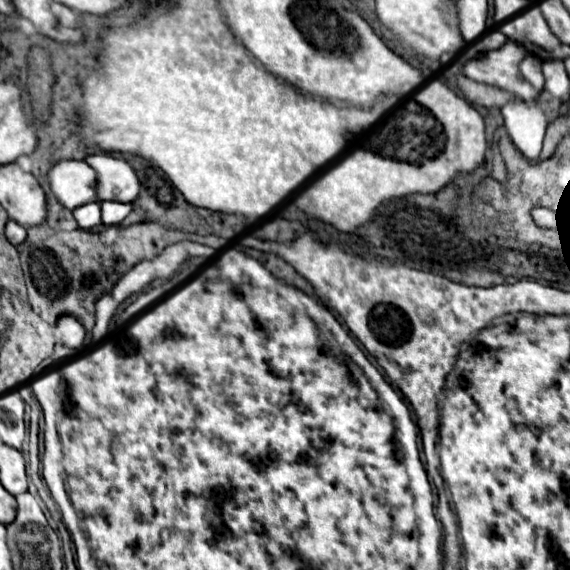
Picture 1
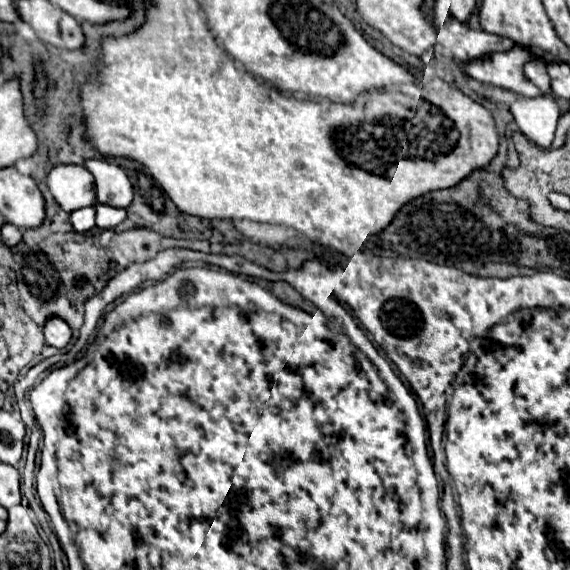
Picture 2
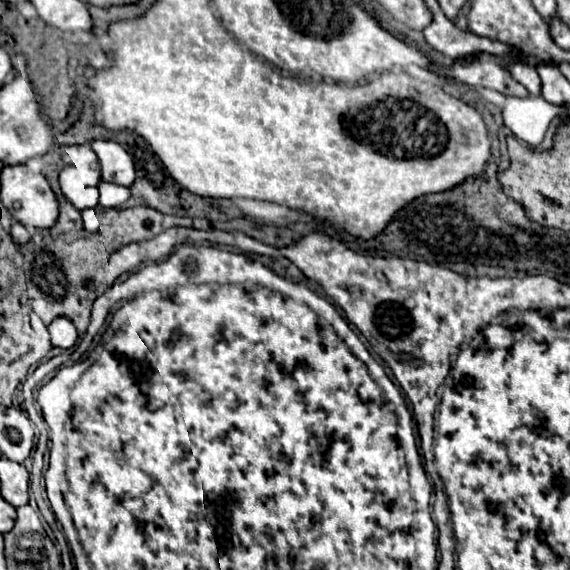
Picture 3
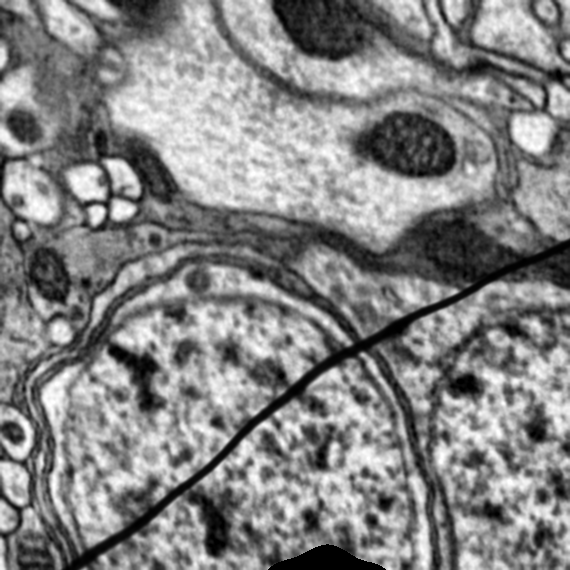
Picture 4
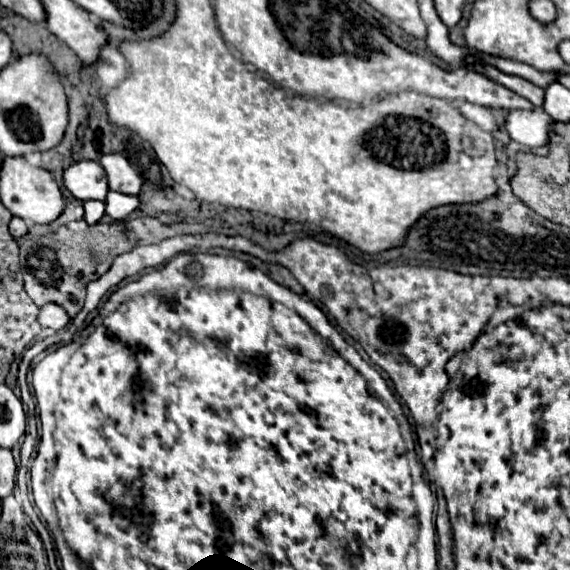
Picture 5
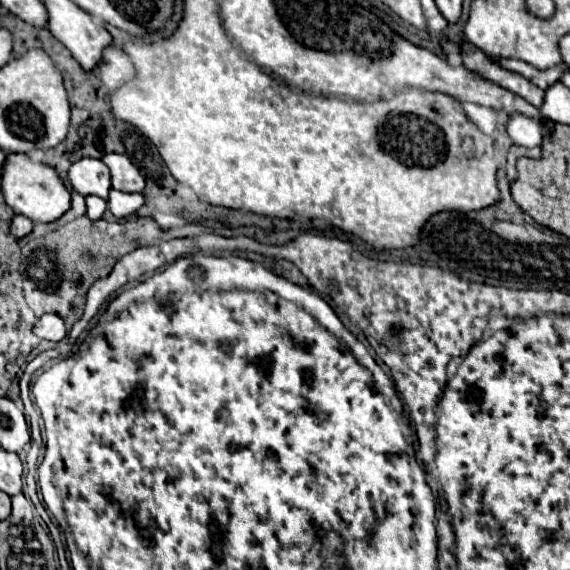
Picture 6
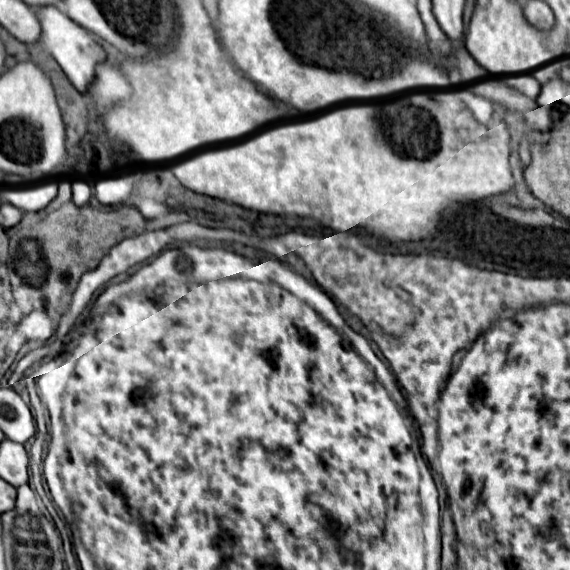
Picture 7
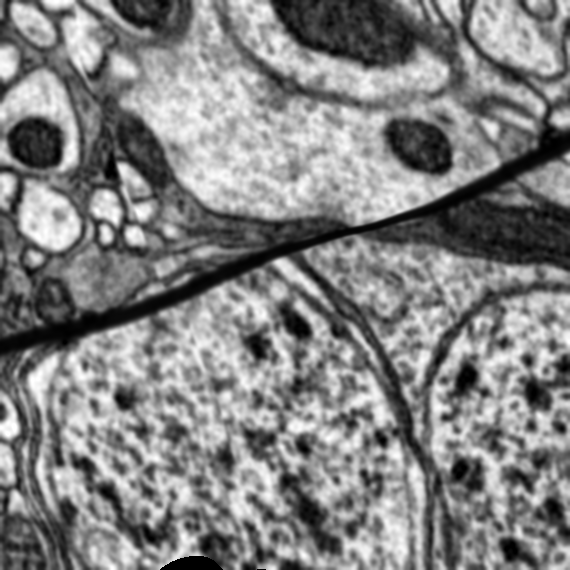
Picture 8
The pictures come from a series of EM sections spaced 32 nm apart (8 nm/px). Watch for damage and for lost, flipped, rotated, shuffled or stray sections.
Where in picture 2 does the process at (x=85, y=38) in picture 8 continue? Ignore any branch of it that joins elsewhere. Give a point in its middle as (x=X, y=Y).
(x=54, y=28)

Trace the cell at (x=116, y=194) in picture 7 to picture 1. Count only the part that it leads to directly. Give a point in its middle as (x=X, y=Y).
(x=112, y=214)

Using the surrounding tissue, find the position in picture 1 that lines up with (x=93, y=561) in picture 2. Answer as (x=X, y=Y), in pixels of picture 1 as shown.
(x=98, y=547)

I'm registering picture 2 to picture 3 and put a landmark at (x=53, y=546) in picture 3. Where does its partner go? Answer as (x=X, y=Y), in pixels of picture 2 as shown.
(x=44, y=547)

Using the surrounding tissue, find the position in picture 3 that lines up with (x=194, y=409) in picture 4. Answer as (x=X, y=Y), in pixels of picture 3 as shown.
(x=185, y=391)

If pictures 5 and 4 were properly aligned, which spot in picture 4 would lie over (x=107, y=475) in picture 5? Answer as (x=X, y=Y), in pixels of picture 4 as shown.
(x=120, y=488)

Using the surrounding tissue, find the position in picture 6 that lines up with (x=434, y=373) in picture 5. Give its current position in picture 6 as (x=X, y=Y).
(x=434, y=375)

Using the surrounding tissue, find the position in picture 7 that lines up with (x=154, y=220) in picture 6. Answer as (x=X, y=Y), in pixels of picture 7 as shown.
(x=138, y=208)

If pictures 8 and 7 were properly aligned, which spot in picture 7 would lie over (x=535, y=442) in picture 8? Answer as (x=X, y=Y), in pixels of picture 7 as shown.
(x=539, y=459)

